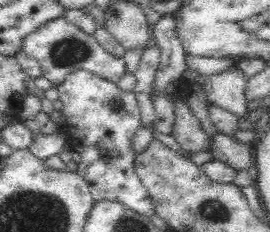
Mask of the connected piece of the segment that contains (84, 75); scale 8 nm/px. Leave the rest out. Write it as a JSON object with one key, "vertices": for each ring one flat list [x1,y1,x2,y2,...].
{"vertices":[[83,70,67,75,55,87,63,103,61,129,68,135,67,144,71,150,81,156,79,164,73,168,87,181,95,201,119,201,141,214,157,215,155,201,135,170,138,154,134,138,141,125,141,109,135,92,121,90,116,82]]}

